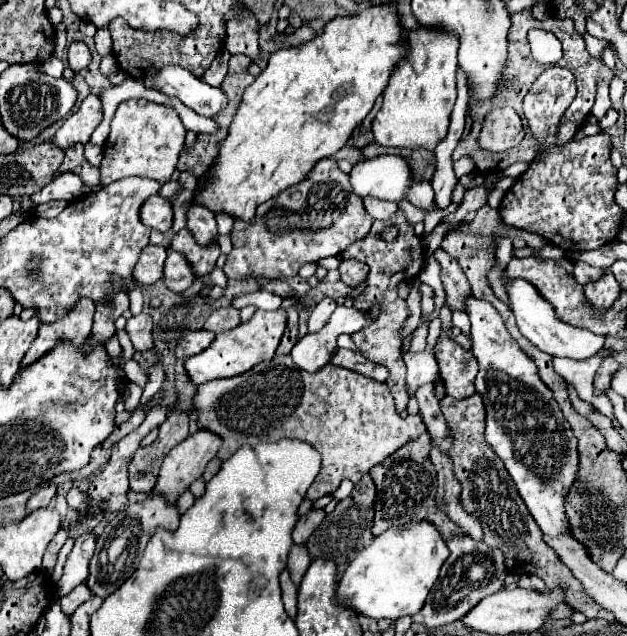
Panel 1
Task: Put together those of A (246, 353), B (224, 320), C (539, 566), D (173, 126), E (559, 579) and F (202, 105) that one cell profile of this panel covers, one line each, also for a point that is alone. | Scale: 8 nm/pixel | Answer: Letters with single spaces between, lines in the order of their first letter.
A
B
C E
D
F

